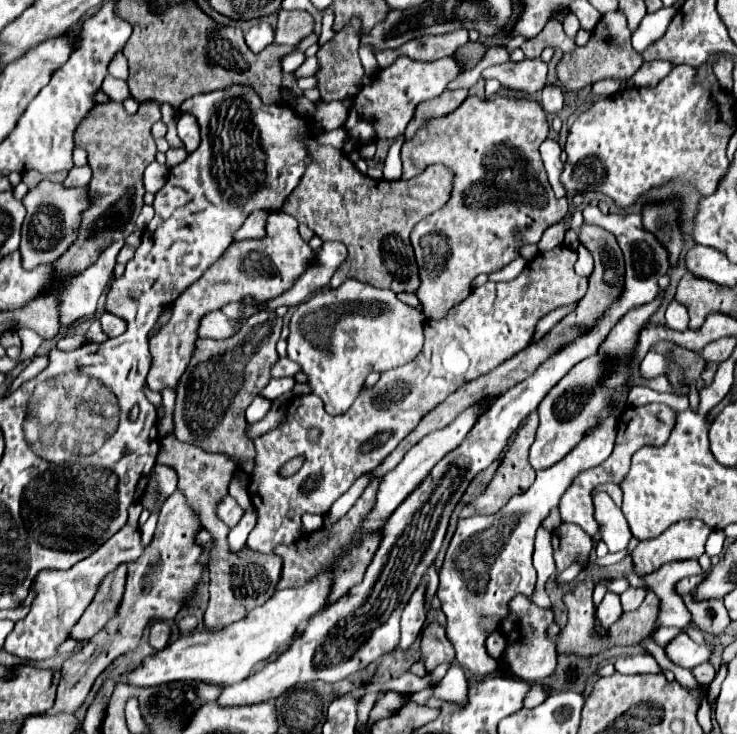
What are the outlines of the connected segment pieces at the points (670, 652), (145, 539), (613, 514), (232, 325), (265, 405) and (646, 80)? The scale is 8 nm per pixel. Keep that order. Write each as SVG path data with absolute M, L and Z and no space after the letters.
M681 632L675 640L671 640L667 644L665 652L675 664L679 664L683 668L695 668L695 666L699 666L711 658L713 646L709 646L707 642L697 644L685 632Z
M151 514L149 520L141 526L141 544L143 544L143 548L151 542L153 532L155 532L155 524L157 524L157 514Z
M595 492L593 504L595 504L595 520L599 524L599 540L607 544L609 552L625 550L631 540L631 530L627 526L623 512L605 492Z
M211 312L201 320L199 336L201 338L229 338L241 328L239 322L229 320L223 312Z
M257 395L246 410L245 417L248 423L261 420L271 409L272 400Z
M663 60L645 62L645 64L635 72L635 76L629 78L627 86L635 86L635 88L655 86L655 84L659 84L659 80L663 80L663 78L671 72L671 68L673 68L673 64L671 64L671 62L663 62Z

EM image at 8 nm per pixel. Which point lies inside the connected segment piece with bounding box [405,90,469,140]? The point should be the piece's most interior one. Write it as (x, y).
(449, 101)

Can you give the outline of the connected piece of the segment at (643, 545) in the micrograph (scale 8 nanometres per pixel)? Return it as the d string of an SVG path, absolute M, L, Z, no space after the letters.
M685 520L673 524L663 536L639 542L631 552L635 574L647 576L675 560L697 560L705 550L709 534L711 528L701 520Z

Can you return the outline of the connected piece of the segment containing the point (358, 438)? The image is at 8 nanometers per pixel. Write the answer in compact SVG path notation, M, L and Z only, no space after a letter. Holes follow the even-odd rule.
M557 246L537 254L515 280L477 286L443 320L427 320L423 324L425 346L419 356L405 366L383 372L375 386L363 386L363 392L359 392L345 414L330 416L315 394L295 396L287 408L285 422L269 436L255 440L257 466L250 475L248 491L259 520L249 534L247 546L257 552L273 552L277 544L293 544L301 536L299 526L303 514L329 512L331 504L359 476L379 466L427 412L463 384L491 372L527 348L539 318L585 296L587 278L575 274L575 260L577 254L573 250ZM309 428L321 430L317 442L309 442ZM295 456L305 458L301 470L289 478L281 478L279 468Z

